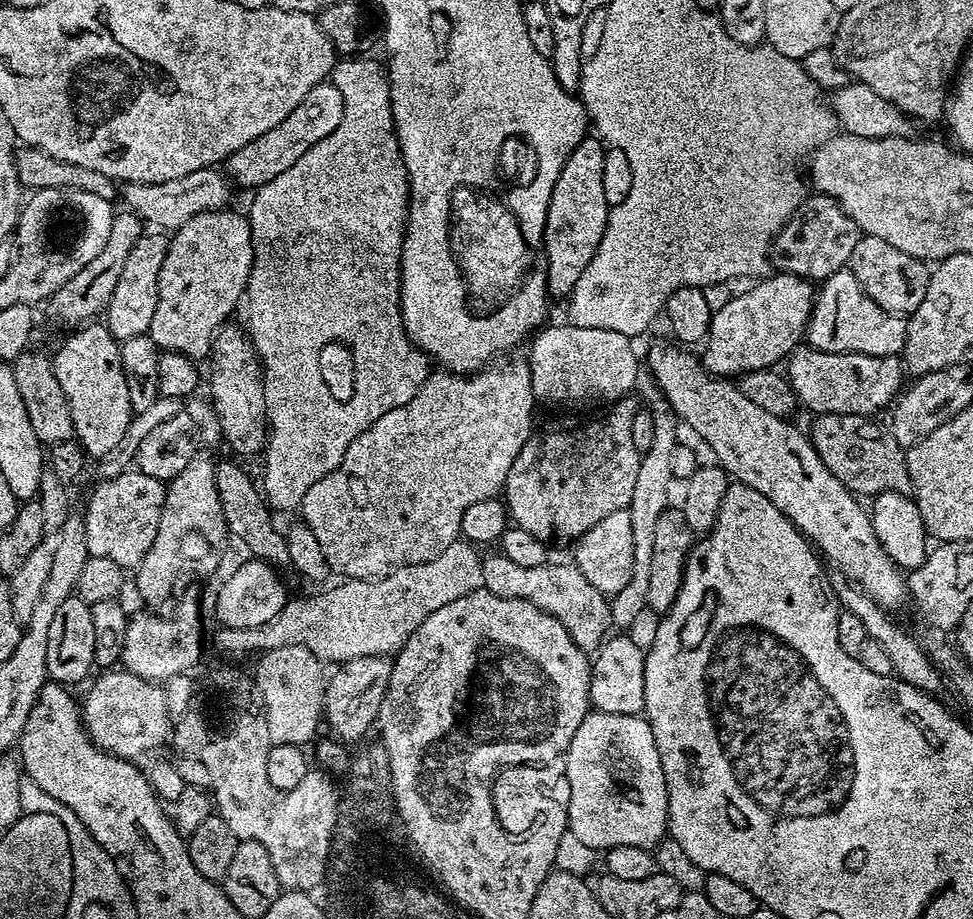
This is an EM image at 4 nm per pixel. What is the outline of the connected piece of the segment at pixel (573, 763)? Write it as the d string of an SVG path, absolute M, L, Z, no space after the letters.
M589 711L582 726L574 730L566 754L566 774L570 782L568 799L568 827L576 832L579 841L595 850L607 850L614 846L638 846L655 849L666 836L666 778L662 774L662 762L658 758L658 746L654 746L654 734L643 715L606 714Z

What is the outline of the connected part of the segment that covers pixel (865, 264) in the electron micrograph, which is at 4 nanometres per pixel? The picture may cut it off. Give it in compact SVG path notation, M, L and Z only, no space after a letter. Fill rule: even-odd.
M861 235L846 266L852 271L854 278L858 278L858 286L862 286L865 294L892 316L911 316L914 310L918 310L922 298L926 298L929 265L910 254L902 254L902 250L890 246L890 242L882 238Z

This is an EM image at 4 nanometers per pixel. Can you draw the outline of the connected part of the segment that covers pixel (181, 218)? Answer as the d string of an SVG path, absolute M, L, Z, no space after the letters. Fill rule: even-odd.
M203 168L194 170L194 174L174 178L170 182L124 184L122 188L123 207L127 211L135 212L141 222L153 229L175 230L181 228L186 222L190 222L190 218L198 214L227 209L229 207L228 188L230 189L230 184L223 171L216 168Z

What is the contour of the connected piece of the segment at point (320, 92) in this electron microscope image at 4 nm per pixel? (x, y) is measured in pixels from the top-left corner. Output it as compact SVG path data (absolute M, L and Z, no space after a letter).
M331 82L314 86L314 90L310 90L310 94L306 94L306 98L302 98L302 102L294 106L294 110L286 114L286 118L282 118L282 122L278 122L270 130L266 130L266 134L254 138L254 142L242 146L233 156L228 157L226 172L231 183L241 184L249 190L269 184L271 180L278 178L278 174L290 170L290 166L294 166L294 162L298 162L298 158L302 158L302 154L306 154L310 146L322 142L322 138L331 134L338 122L342 122L343 113L342 94L338 94Z

